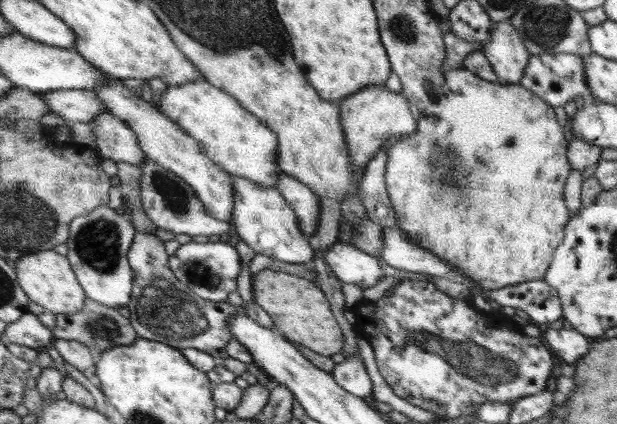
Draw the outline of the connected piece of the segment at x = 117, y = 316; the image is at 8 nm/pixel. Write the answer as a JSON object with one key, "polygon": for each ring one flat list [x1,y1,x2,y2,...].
{"polygon":[[86,298,80,312,56,314,56,327,52,332,54,340,68,339,81,342,92,350,94,355,101,354,102,351,107,351,115,346,132,344,136,339,140,338,129,319,122,316,119,311,88,298]]}

